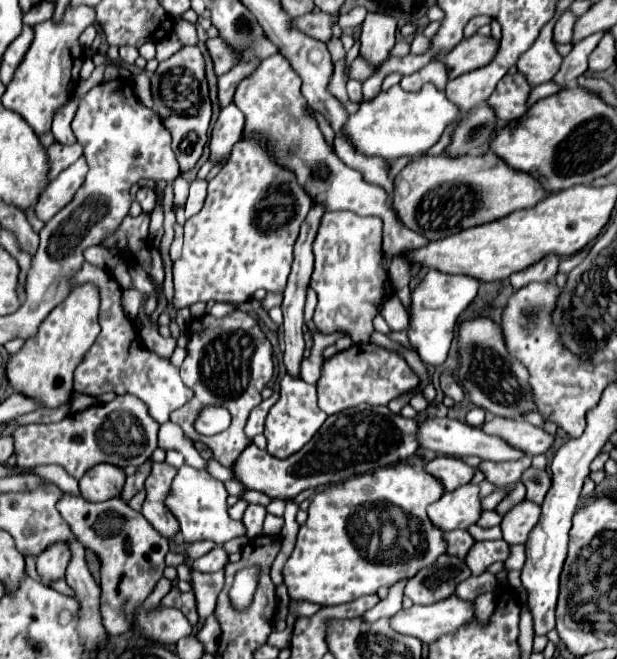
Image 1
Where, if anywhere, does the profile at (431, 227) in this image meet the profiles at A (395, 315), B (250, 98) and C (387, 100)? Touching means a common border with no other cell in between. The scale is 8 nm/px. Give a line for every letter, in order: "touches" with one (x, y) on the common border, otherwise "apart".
A: apart
B: touches (404, 224)
C: touches (418, 156)

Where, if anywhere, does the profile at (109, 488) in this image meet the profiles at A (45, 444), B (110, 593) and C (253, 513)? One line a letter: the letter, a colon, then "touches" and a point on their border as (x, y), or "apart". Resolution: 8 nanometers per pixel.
A: touches (101, 463)
B: touches (97, 501)
C: apart

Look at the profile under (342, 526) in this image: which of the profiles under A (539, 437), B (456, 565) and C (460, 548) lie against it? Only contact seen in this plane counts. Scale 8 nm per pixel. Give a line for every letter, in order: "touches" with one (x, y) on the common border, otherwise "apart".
A: apart
B: touches (427, 565)
C: touches (444, 542)

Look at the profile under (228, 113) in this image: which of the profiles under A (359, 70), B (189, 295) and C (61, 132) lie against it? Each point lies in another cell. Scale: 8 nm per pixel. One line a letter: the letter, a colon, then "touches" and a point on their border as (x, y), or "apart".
A: apart
B: touches (233, 145)
C: apart

